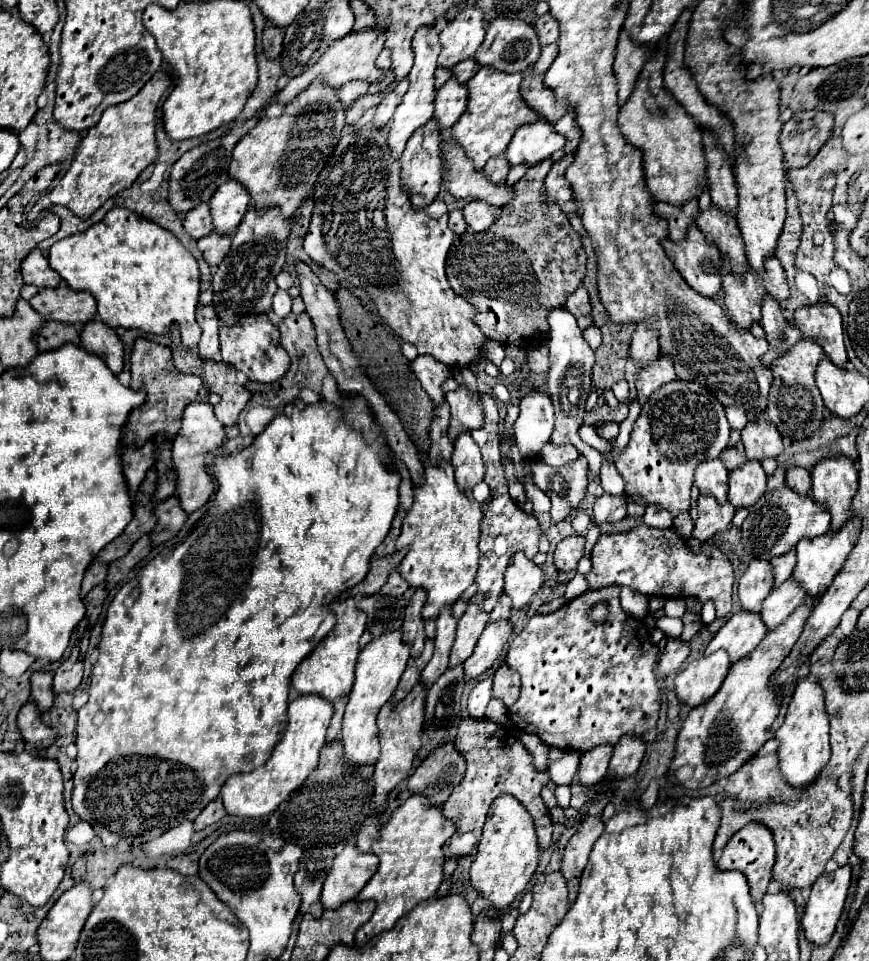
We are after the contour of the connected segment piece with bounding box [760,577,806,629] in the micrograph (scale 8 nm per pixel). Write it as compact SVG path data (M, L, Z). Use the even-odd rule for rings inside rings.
M792 577L786 579L782 585L774 587L768 599L764 599L762 603L760 615L764 625L768 629L776 629L780 623L784 623L784 619L788 619L788 615L800 605L800 601L804 601L804 597L804 587Z

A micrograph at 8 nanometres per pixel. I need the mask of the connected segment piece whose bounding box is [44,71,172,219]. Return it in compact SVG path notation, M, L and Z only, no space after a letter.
M156 73L144 89L140 89L128 103L108 107L100 123L88 131L78 145L78 155L72 161L62 181L44 197L48 205L64 205L74 211L80 219L88 219L98 207L102 207L118 191L132 187L138 175L158 159L158 145L154 135L156 109L170 87L172 79L168 73Z

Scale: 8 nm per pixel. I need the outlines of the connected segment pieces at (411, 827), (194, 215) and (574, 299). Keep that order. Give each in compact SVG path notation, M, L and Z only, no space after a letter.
M412 795L406 799L386 825L380 829L376 841L372 843L372 853L378 855L380 865L376 875L368 881L368 885L360 891L358 899L374 899L376 911L372 919L358 931L356 945L368 943L380 931L392 929L396 921L414 909L420 901L436 895L442 873L444 873L444 843L456 833L456 825L442 815L440 805L430 805L424 795Z
M198 205L184 217L184 229L192 239L202 239L212 233L212 217L208 205Z
M580 285L564 303L564 307L574 315L590 315L590 297L588 297L588 289L584 285Z

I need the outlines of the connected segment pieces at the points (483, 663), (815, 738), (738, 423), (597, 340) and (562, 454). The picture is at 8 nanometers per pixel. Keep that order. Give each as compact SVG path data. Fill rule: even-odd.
M498 619L498 621L490 621L484 629L484 633L480 635L474 653L464 661L464 671L466 671L466 679L476 679L480 677L486 669L490 669L496 659L500 657L504 645L508 643L512 635L512 621L510 619Z
M810 673L808 677L800 679L794 695L786 707L786 715L774 737L780 741L778 757L780 757L780 771L786 777L786 781L794 789L804 789L808 787L820 769L828 763L830 759L830 743L828 743L828 713L824 707L824 691L818 683L818 679Z
M728 407L728 409L726 409L726 417L728 417L730 427L732 427L732 429L738 429L738 431L742 431L744 425L748 423L746 409L742 409L742 407Z
M592 325L584 331L584 338L593 350L596 350L602 343L602 334L598 327Z
M546 443L546 447L542 447L542 451L540 451L538 457L544 459L544 463L552 463L552 465L558 467L558 465L566 465L566 463L578 459L580 453L578 453L578 449L574 445L556 447L552 443Z

